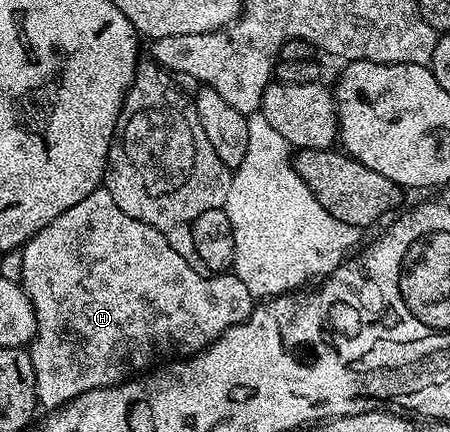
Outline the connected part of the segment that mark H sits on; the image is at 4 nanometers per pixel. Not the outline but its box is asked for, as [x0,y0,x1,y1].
[19,187,254,411]

